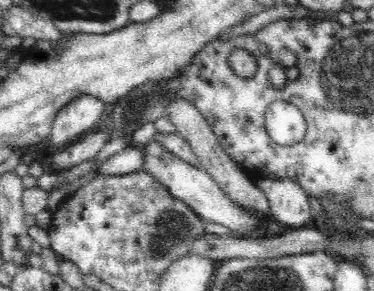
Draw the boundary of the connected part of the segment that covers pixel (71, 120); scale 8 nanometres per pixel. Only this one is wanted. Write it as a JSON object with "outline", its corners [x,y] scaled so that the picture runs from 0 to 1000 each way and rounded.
{"outline":[[[219,323],[155,381],[136,433],[134,491],[142,495],[144,515],[174,505],[203,474],[219,474],[230,454],[243,454],[265,433],[281,351],[262,337]]]}

